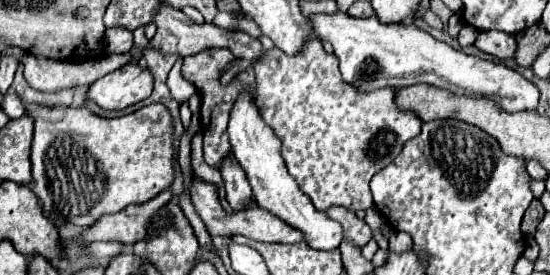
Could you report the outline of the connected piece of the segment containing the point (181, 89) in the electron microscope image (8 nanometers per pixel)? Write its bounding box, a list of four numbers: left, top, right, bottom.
[166,57,196,105]

